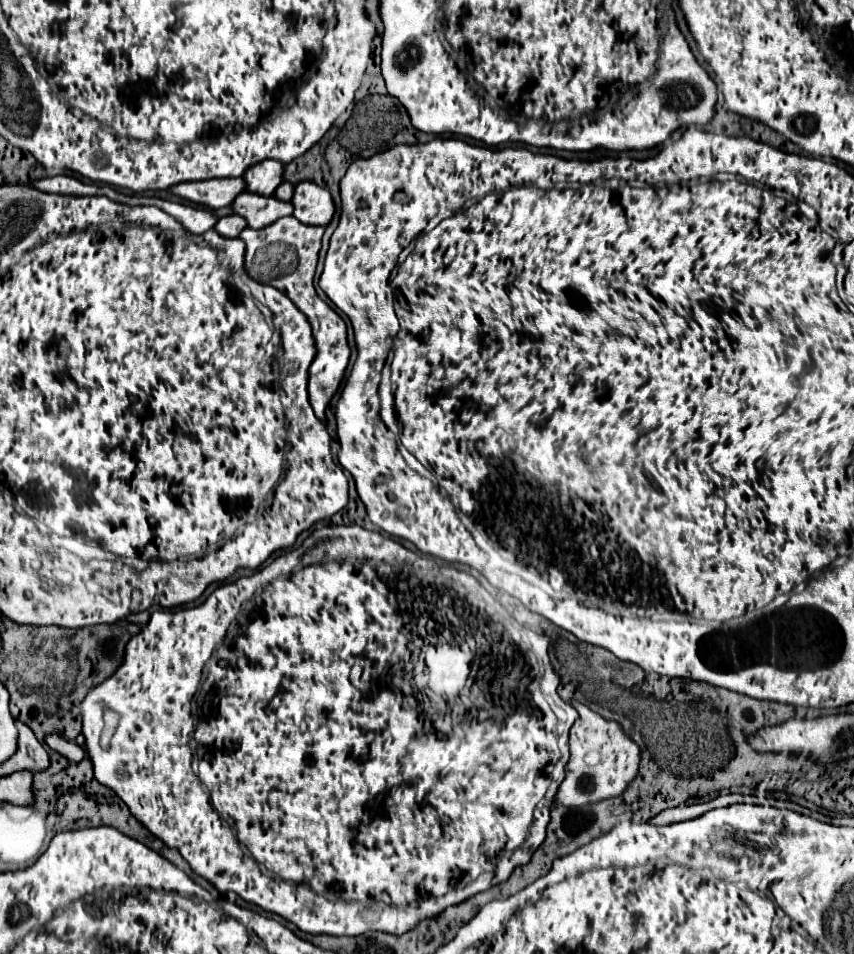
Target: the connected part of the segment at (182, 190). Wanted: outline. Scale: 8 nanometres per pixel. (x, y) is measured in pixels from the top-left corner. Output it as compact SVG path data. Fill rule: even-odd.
M210 179L210 181L188 181L170 187L174 195L188 199L192 203L206 205L210 209L226 207L234 201L234 197L244 191L246 183L244 179Z

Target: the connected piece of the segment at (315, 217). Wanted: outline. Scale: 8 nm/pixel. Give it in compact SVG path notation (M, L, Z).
M302 181L292 195L294 217L304 225L328 225L334 215L334 203L328 189L312 181Z

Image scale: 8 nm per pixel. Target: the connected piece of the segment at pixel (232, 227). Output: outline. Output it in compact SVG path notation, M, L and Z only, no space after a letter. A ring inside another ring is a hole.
M228 215L218 219L218 223L214 225L214 229L222 235L222 237L238 237L240 231L246 227L246 221L240 215Z

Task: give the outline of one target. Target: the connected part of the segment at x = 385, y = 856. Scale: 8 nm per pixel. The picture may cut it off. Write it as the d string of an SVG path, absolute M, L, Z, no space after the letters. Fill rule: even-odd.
M331 525L334 526L334 539L326 539L320 541L318 537L318 543L316 539L311 539L311 535L305 539L300 547L297 549L292 549L280 555L280 559L276 559L272 565L268 565L266 569L258 571L256 575L244 576L242 579L234 581L234 583L226 583L226 585L220 585L202 605L196 605L196 607L186 607L186 609L178 609L177 611L172 611L171 609L164 609L162 607L156 607L152 610L150 621L148 625L136 635L130 639L130 643L126 645L126 657L124 657L124 663L118 667L118 671L108 677L102 685L94 687L84 703L82 703L82 733L86 737L86 747L88 747L88 753L90 753L90 759L92 759L92 765L94 765L94 771L96 771L96 779L100 783L104 783L106 787L114 789L122 799L124 803L130 807L132 815L144 823L146 829L152 831L152 835L156 835L158 839L162 839L168 847L174 847L180 851L180 855L190 863L192 871L210 879L212 885L220 891L220 893L236 893L240 895L244 901L248 903L254 903L258 907L262 907L264 911L272 911L272 913L278 913L280 917L284 917L286 921L298 925L302 931L306 933L312 933L312 935L318 935L318 933L328 933L328 935L360 935L360 933L366 933L366 931L382 931L382 933L394 933L394 935L400 935L400 933L406 933L408 929L412 929L412 925L416 925L418 921L422 919L428 919L428 917L434 917L438 915L440 911L444 911L446 907L450 905L456 905L468 897L472 897L474 893L478 891L484 891L504 879L510 877L510 873L514 871L516 865L522 865L522 863L528 863L532 853L538 849L538 845L544 841L546 838L546 823L550 819L551 807L553 806L553 800L558 790L558 785L560 781L564 779L564 767L568 763L568 731L572 727L572 723L578 719L579 714L570 703L562 701L560 695L557 693L558 679L556 679L556 673L552 671L552 665L550 665L550 659L548 659L548 639L546 637L538 637L536 633L532 633L530 629L526 629L524 625L520 625L472 575L466 575L458 569L452 569L452 567L444 567L444 573L440 569L440 565L434 561L434 559L428 559L428 557L420 557L418 553L406 549L404 545L400 545L398 541L390 539L390 537L384 537L382 533L378 531L368 531L364 527L356 527L356 525ZM208 661L208 675L204 679L204 691L198 691L200 687L200 681L202 681L202 673L204 673L204 665ZM106 709L114 711L116 715L120 715L118 719L118 725L114 729L114 733L110 737L104 739L104 713ZM192 733L194 733L194 741L196 741L196 751L198 751L198 773L200 777L192 771L192 749L190 749L190 741L192 741ZM218 813L222 815L222 819L226 819L230 823L230 829L228 825L222 823L222 819L218 817Z

